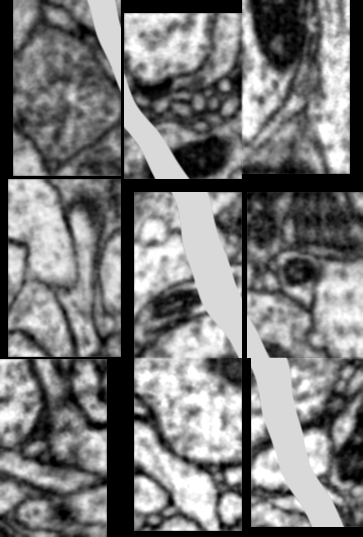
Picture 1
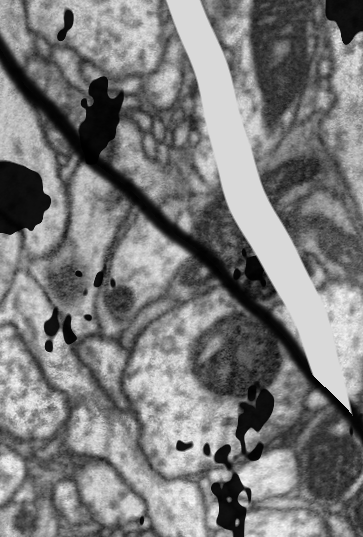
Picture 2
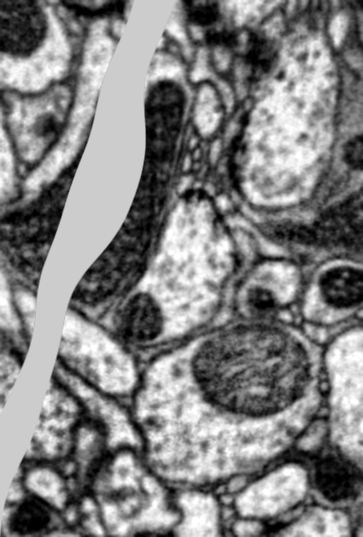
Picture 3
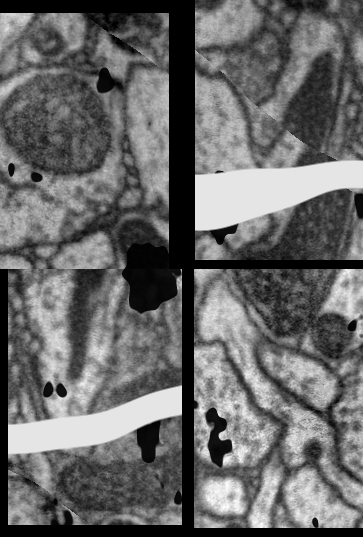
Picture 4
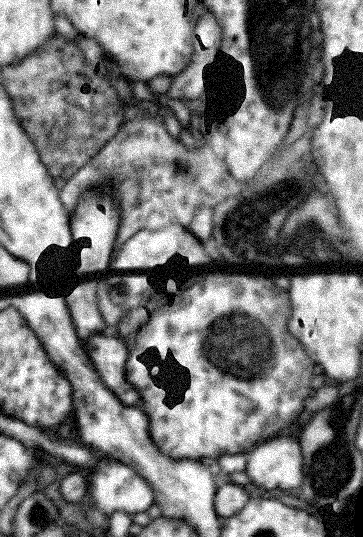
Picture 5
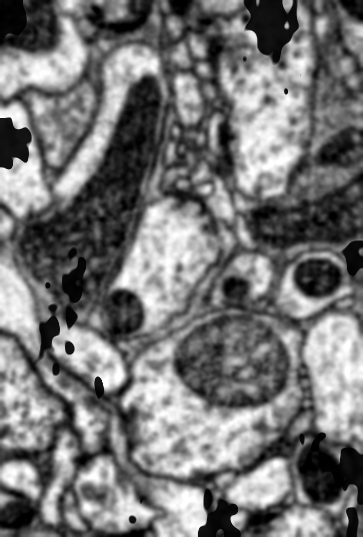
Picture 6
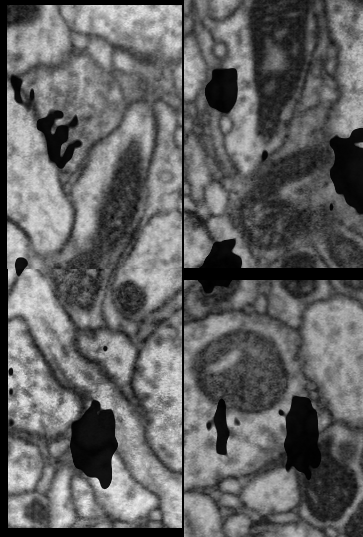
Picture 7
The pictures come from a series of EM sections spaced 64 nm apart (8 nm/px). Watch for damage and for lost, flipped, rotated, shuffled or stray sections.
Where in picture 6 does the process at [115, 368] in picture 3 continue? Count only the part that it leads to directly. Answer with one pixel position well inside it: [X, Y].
[81, 350]

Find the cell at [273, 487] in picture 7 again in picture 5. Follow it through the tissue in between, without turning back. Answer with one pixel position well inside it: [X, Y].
[278, 465]

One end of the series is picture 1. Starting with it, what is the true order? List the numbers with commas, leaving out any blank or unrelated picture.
1, 5, 2, 7, 4, 6, 3

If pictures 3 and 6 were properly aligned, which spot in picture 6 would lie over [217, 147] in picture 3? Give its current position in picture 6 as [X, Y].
[204, 144]

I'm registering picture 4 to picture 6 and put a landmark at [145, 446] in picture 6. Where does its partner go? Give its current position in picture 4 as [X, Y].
[352, 453]

